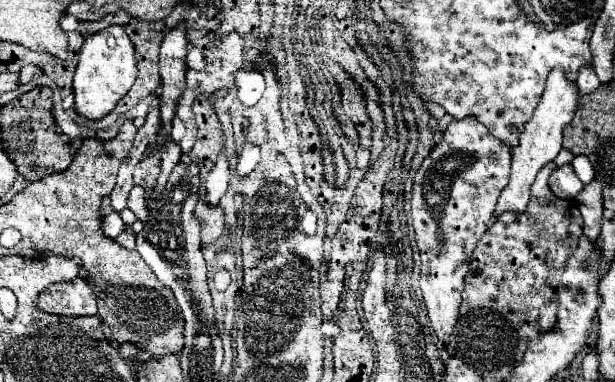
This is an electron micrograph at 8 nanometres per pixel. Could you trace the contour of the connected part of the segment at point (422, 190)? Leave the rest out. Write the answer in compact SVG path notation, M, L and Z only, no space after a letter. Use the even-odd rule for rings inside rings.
M477 118L453 120L443 140L419 166L413 182L411 218L421 252L421 292L435 326L453 324L459 316L463 280L477 242L495 222L495 204L509 180L511 146L495 138Z

